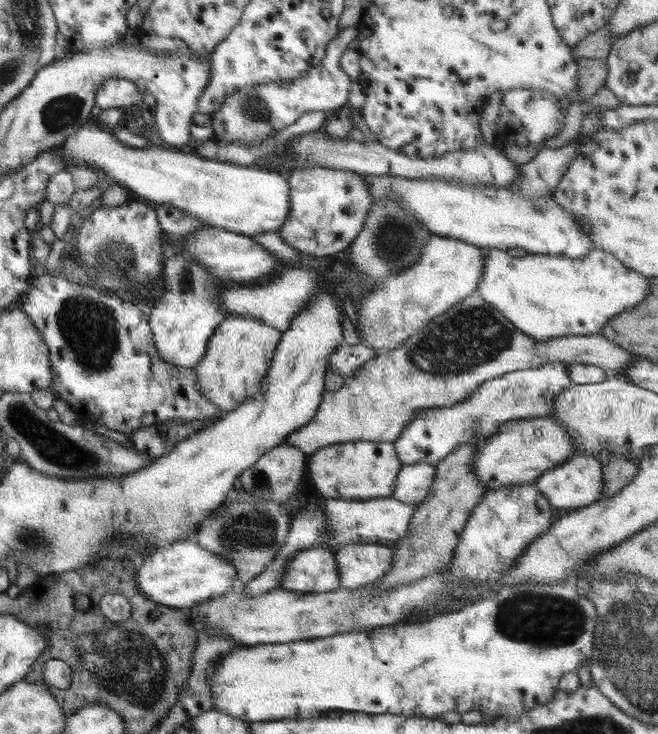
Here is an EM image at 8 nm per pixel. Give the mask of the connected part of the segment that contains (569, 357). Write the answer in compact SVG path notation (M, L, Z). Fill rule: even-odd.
M475 291L471 296L452 305L446 314L430 320L426 326L406 339L398 348L379 352L376 356L369 356L353 376L345 379L337 392L324 391L316 416L308 422L306 427L300 428L286 437L283 444L292 445L310 456L318 449L336 443L361 440L392 443L400 437L404 428L415 417L417 410L452 406L456 402L468 398L480 384L509 372L538 368L540 365L562 361L570 365L594 365L609 373L614 373L620 368L622 370L628 368L639 358L640 356L636 353L620 347L600 333L562 336L546 340L546 342L528 338Z

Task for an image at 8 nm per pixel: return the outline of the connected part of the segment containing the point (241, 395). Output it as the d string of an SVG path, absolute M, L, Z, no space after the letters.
M230 315L226 320L216 328L216 332L212 334L208 342L208 346L202 360L194 367L196 371L196 388L200 389L200 393L210 399L212 403L223 410L224 413L237 409L244 401L251 399L260 393L260 381L266 376L274 351L281 339L280 329L266 325L260 319L254 319L252 315Z

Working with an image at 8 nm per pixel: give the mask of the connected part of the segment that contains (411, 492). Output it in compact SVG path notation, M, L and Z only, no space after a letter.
M430 463L404 465L396 478L392 497L418 506L428 496L435 474L436 467Z

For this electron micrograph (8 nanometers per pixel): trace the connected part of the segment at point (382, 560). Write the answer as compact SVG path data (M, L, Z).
M391 543L340 545L334 552L340 573L339 588L354 590L382 578L392 568L394 547Z

